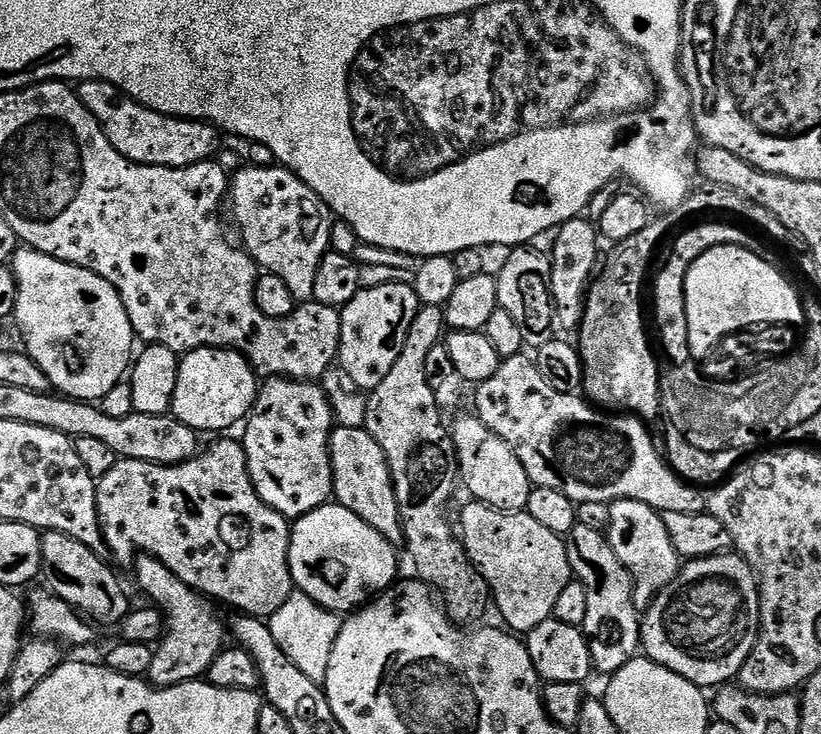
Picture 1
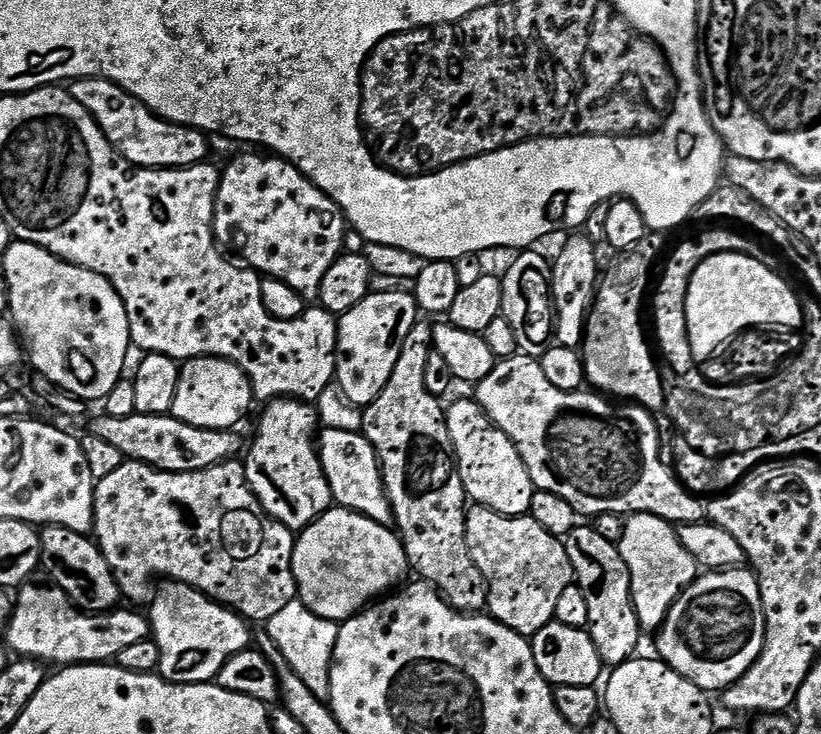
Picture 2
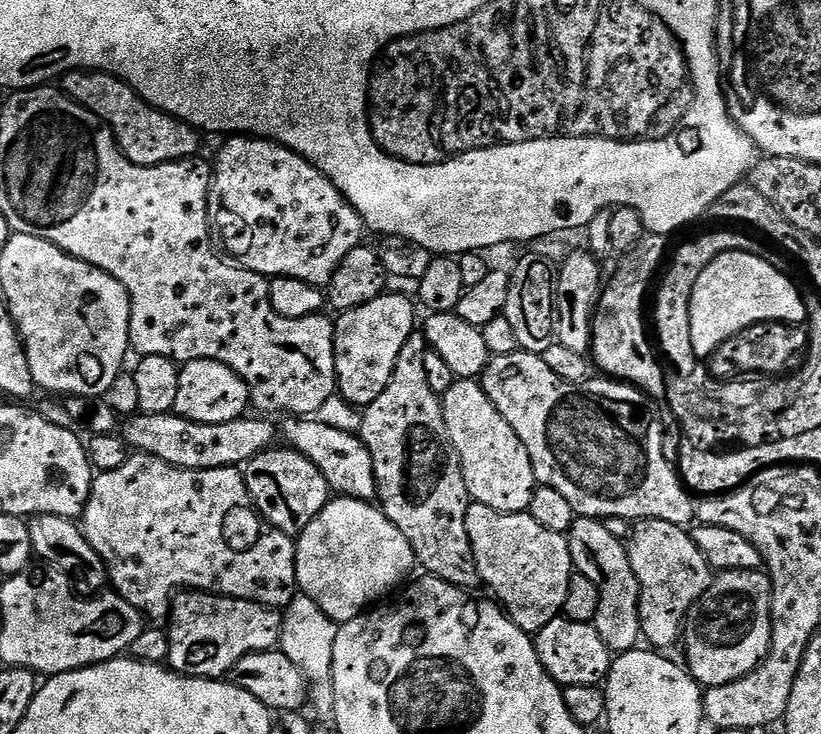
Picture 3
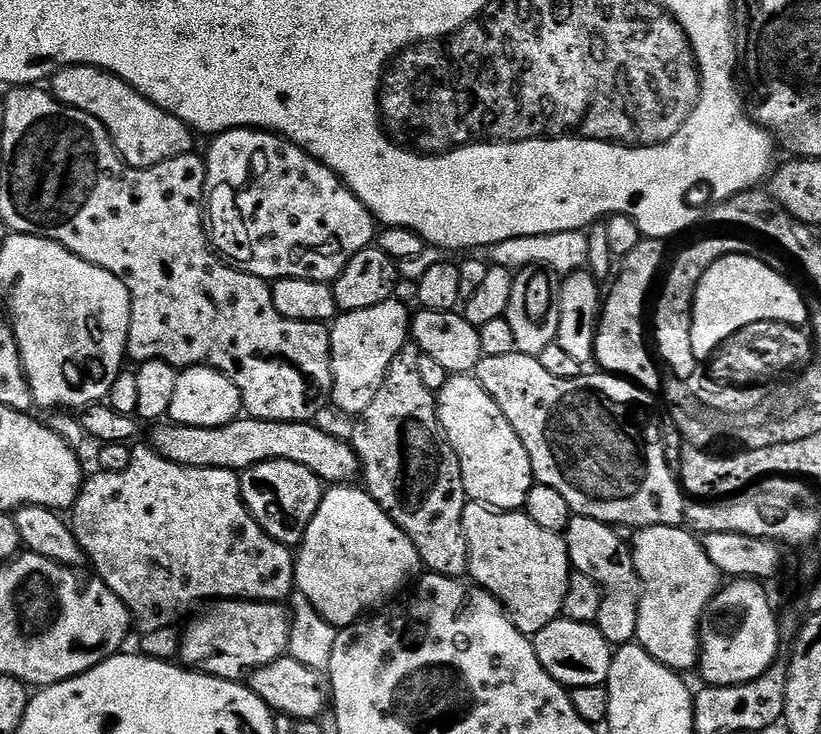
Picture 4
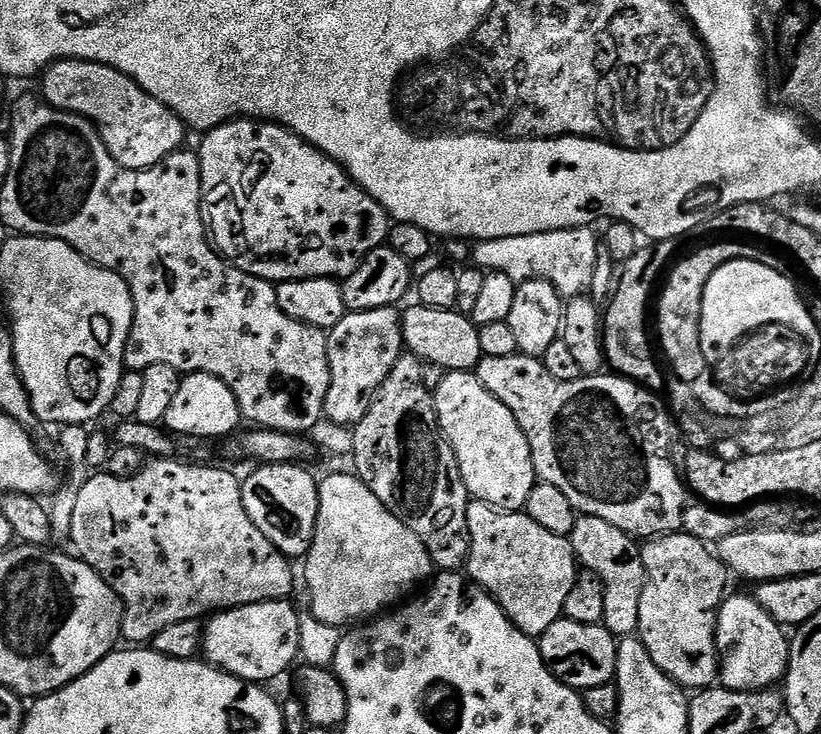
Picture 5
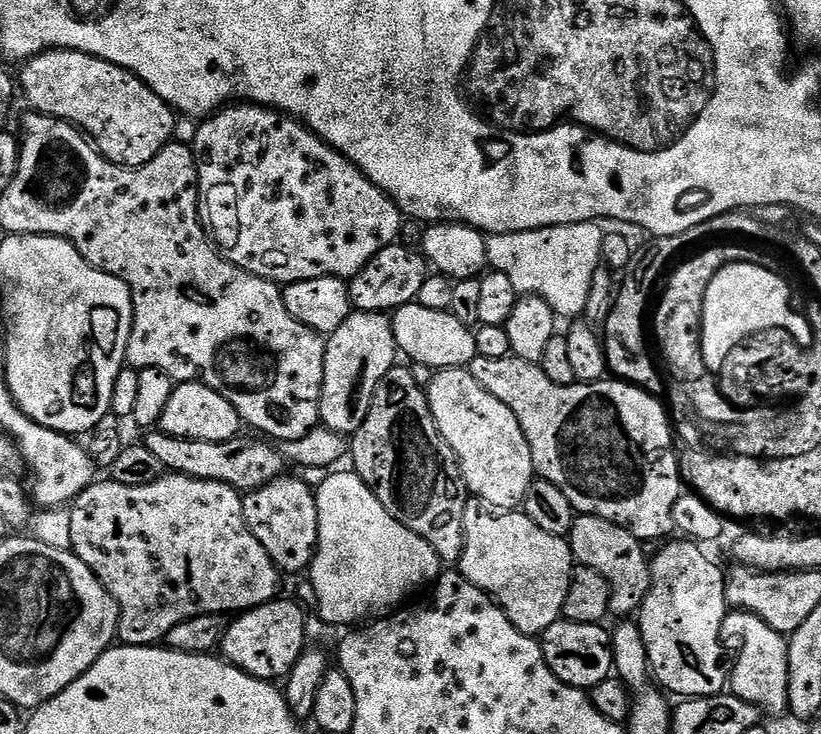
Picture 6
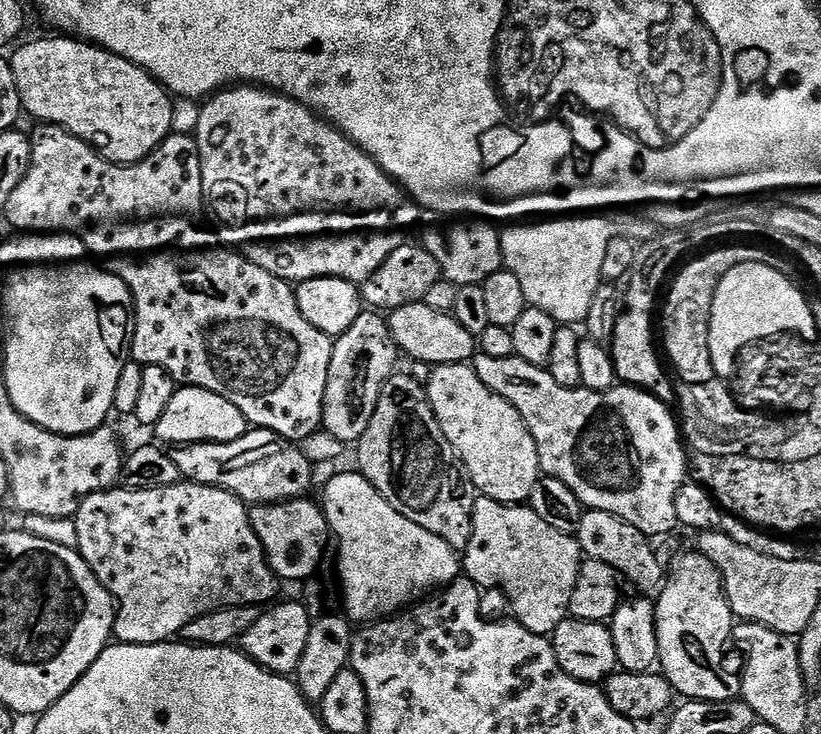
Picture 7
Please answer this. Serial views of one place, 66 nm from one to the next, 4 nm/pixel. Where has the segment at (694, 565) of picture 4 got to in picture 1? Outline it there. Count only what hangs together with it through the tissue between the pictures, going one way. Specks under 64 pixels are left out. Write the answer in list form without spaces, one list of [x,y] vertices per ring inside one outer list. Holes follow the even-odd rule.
[[[616,500],[607,505],[608,528],[606,535],[618,562],[626,566],[632,576],[632,597],[637,609],[646,610],[662,589],[670,586],[682,567],[682,557],[676,552],[674,542],[666,530],[663,515],[656,509],[637,500]]]

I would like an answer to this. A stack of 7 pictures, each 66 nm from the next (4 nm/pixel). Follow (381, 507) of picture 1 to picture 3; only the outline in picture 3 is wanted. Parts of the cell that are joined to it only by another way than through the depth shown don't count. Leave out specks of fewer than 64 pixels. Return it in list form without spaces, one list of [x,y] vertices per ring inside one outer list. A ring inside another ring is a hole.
[[[284,418],[280,424],[280,432],[284,435],[283,443],[295,448],[318,470],[322,470],[322,478],[326,478],[329,489],[340,496],[348,496],[352,500],[377,499],[376,479],[374,478],[374,462],[370,458],[370,450],[366,450],[363,440],[355,432],[334,430],[334,426],[326,426],[315,418]]]

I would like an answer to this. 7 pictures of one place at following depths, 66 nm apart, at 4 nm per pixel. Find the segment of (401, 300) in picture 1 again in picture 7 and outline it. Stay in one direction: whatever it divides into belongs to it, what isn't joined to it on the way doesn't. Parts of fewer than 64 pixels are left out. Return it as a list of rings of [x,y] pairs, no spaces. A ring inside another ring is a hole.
[[[376,310],[361,311],[354,326],[335,337],[332,345],[322,428],[341,442],[359,441],[366,426],[370,426],[370,418],[374,418],[382,386],[397,371],[396,339],[392,337],[389,321],[380,316],[383,315]]]

